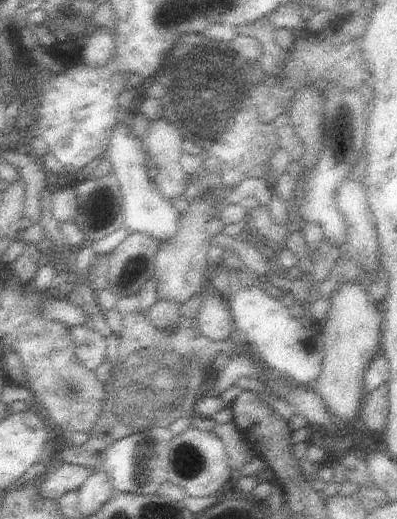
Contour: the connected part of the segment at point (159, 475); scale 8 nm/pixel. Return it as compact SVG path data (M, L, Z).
M154 427L109 444L101 468L110 476L114 492L156 495L167 481L167 448L173 435L170 429Z

